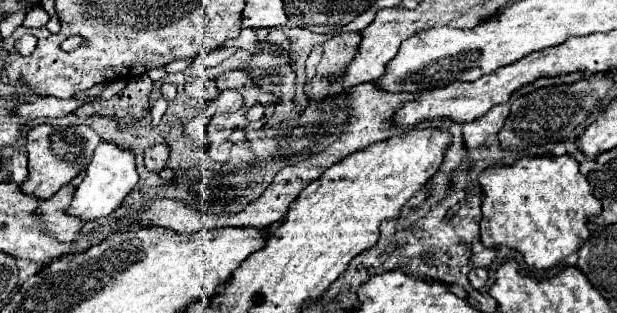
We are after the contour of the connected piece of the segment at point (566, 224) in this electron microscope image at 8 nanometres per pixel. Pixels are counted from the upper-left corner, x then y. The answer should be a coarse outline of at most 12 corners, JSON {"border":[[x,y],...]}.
{"border":[[578,162],[480,176],[484,246],[532,270],[578,252],[600,214]]}

